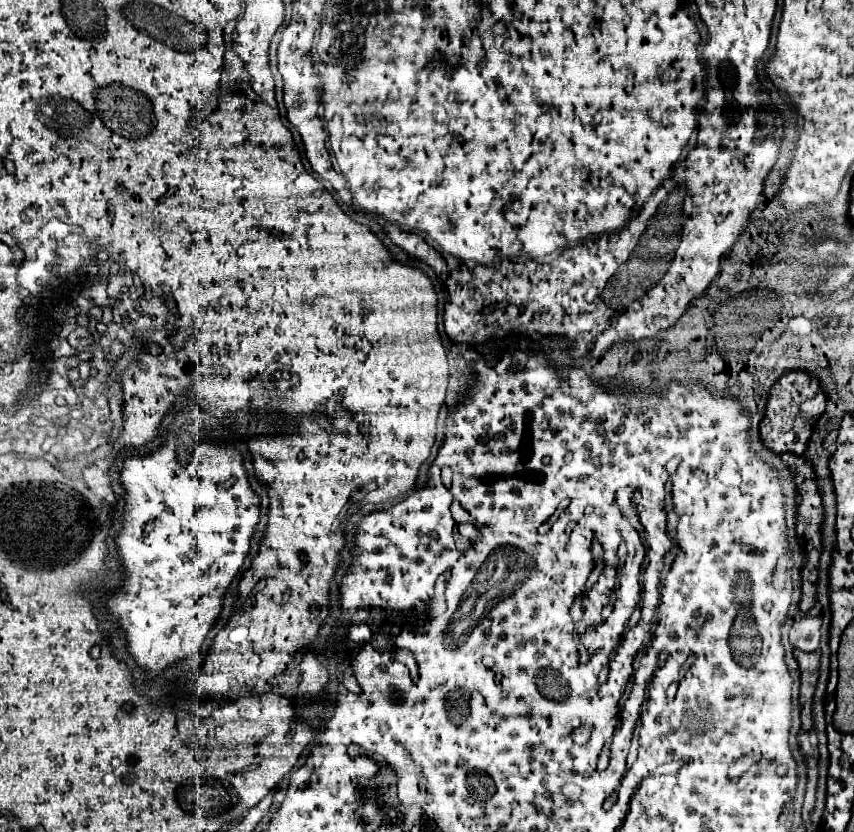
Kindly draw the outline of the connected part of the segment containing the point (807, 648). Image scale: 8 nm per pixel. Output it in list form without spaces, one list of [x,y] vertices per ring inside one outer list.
[[[805,616],[793,624],[789,632],[789,644],[803,652],[813,652],[819,648],[819,616]]]

